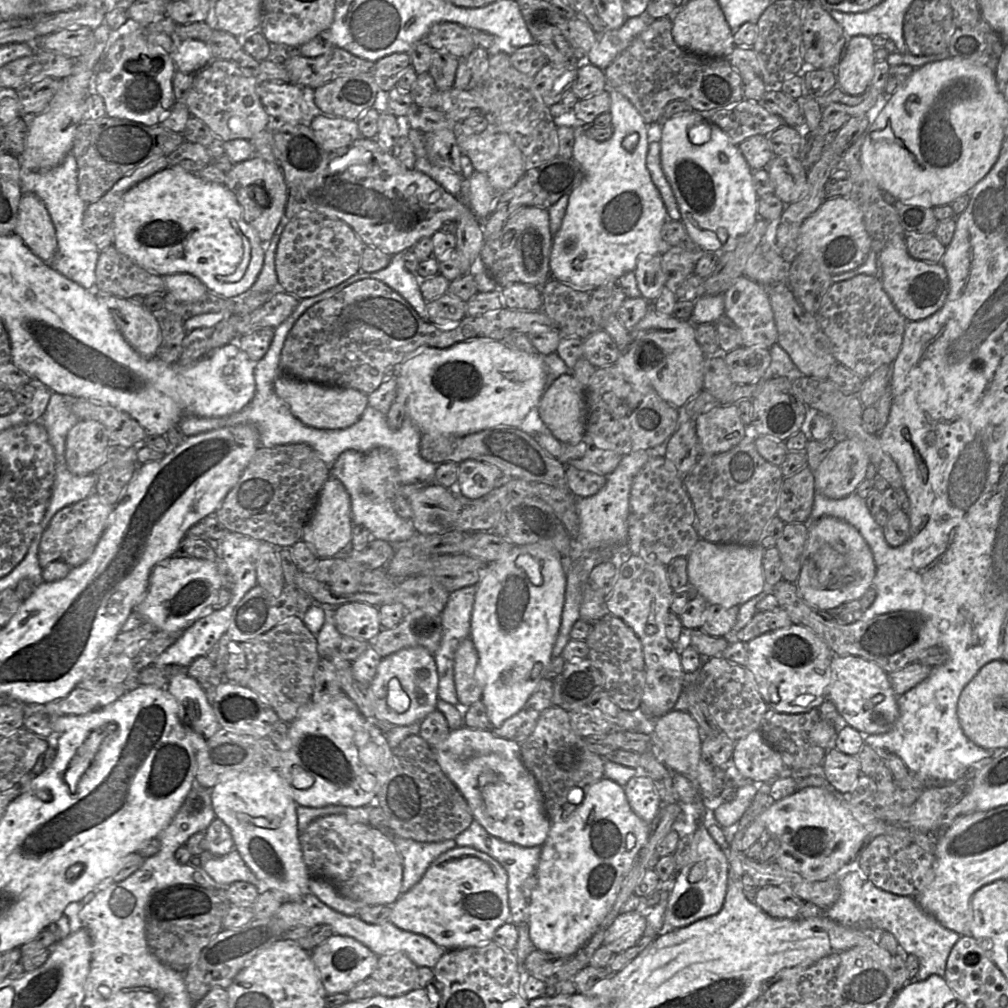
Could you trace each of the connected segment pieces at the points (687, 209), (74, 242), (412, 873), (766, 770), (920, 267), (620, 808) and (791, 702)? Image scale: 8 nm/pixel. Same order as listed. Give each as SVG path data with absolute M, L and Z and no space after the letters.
M694 110L663 123L661 163L689 238L705 252L715 252L750 230L757 220L752 170L737 145L709 120L715 110Z
M73 153L56 167L32 170L21 165L20 180L22 193L33 193L45 204L53 221L57 236L57 251L51 266L67 277L90 290L96 289L96 265L100 251L83 227L84 212L87 207L78 193L78 166Z
M387 828L379 829L389 834L402 858L401 893L407 892L422 878L430 864L442 853L455 848L454 840L440 842L418 842L396 836Z
M760 730L736 741L732 762L753 783L771 783L788 772L783 758L764 739Z
M906 234L893 236L879 253L879 274L883 288L898 312L906 321L919 321L936 314L944 307L950 294L950 282L942 263L929 263L909 255L905 236Z
M603 777L583 790L586 792L583 801L574 812L567 819L550 824L541 849L538 882L528 901L527 923L535 949L558 957L569 957L576 953L600 928L616 899L621 883L648 837L649 824L631 809L624 787Z
M792 624L762 634L747 643L746 668L754 676L757 689L768 709L780 713L806 713L827 699L831 661L835 656L827 644L808 628Z

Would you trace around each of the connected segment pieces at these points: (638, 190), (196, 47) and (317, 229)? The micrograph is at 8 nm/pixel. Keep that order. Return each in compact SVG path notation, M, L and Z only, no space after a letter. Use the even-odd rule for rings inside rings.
M607 84L606 90L611 98L613 135L607 141L598 142L586 135L583 126L574 128L573 159L581 166L583 179L570 193L561 227L552 239L549 261L550 277L580 291L596 289L627 272L634 272L641 256L662 255L671 248L661 237L661 228L668 214L646 167L650 144L648 125L629 99L608 88Z
M183 40L172 59L178 71L195 74L213 60L213 54L206 42L198 40Z
M295 217L285 226L276 251L279 285L298 299L319 295L360 271L364 248L355 231L341 220Z

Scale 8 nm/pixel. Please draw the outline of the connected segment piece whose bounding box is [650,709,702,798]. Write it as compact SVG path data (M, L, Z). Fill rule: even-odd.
M670 710L654 721L654 730L650 735L652 752L673 773L679 773L690 781L700 798L698 783L698 763L701 760L702 740L698 723L688 711Z

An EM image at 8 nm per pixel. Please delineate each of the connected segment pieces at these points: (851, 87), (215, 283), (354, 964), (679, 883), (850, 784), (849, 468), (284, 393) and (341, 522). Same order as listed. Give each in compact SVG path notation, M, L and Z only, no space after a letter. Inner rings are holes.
M856 35L849 38L836 68L836 85L850 95L865 93L874 76L875 51L871 37Z
M167 167L150 178L145 179L133 186L124 195L122 203L115 214L114 234L115 239L113 246L119 252L131 258L142 268L160 276L175 273L192 274L198 277L206 285L209 291L225 298L237 297L250 290L262 270L265 257L266 245L259 238L257 231L245 220L242 207L237 201L235 194L224 184L204 180L197 174L193 174L183 168Z
M334 934L324 943L315 947L312 960L320 975L327 995L347 993L359 982L369 978L376 968L379 956L354 938Z
M698 825L689 851L689 861L676 875L664 913L662 932L686 927L703 918L716 915L723 907L728 887L729 864L725 852L709 835L707 828ZM695 864L701 864L704 876L697 882L688 880Z
M836 748L828 750L822 766L829 787L842 795L847 795L856 788L862 774L858 757L844 754Z
M839 438L836 446L814 471L816 492L830 499L841 499L856 492L856 488L866 478L871 461L865 449L855 439Z
M281 373L274 381L276 394L290 407L303 424L326 430L345 429L353 425L368 406L367 395L357 389L300 380Z
M329 476L304 528L302 540L312 547L319 558L341 557L351 547L352 530L350 495L339 479Z

